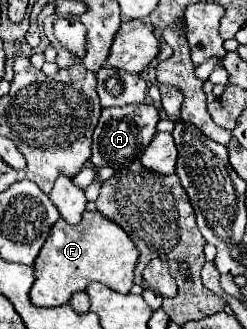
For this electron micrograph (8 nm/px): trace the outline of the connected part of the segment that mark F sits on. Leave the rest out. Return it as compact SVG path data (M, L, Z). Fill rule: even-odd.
M84 211L78 225L58 219L36 257L36 281L30 291L30 301L38 307L58 307L68 303L70 295L76 291L86 291L86 287L94 281L104 283L118 293L128 293L134 283L138 257L138 249L134 247L130 235L112 219L106 219L100 211Z

